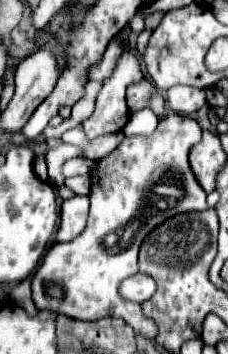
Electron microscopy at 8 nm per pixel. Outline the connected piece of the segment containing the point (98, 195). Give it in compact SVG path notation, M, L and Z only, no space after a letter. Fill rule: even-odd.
M169 114L161 118L153 136L125 138L97 164L95 178L91 172L91 210L85 230L71 242L53 244L33 276L33 302L39 310L51 310L77 320L117 316L145 338L157 338L159 330L153 318L145 318L141 304L121 298L119 286L125 278L139 272L139 248L151 230L175 214L203 212L209 208L207 194L201 190L189 166L189 150L201 142L201 134L203 130L193 118ZM167 190L175 190L177 198L165 198ZM133 218L139 218L143 226L133 234L129 244L123 244L123 228ZM49 284L59 284L63 288L61 300L47 294Z

